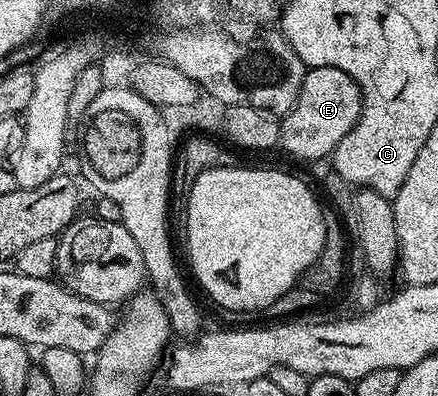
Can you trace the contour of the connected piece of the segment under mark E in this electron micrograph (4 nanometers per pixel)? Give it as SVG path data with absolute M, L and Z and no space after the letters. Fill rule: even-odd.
M315 66L305 71L305 84L301 87L301 96L297 100L297 105L292 106L289 113L281 118L281 141L280 149L286 150L289 154L294 154L297 158L306 158L313 162L316 158L328 159L332 155L333 149L355 128L355 124L361 118L361 89L347 72L339 72L339 68L330 66Z

